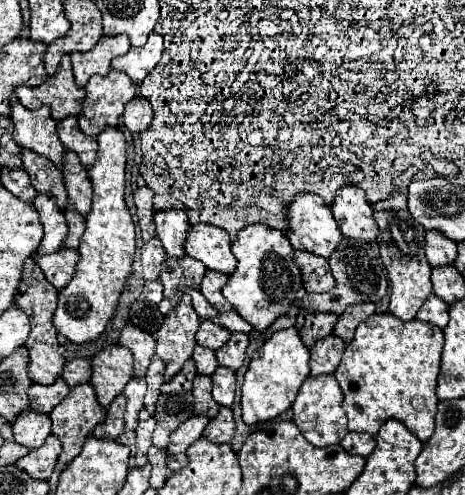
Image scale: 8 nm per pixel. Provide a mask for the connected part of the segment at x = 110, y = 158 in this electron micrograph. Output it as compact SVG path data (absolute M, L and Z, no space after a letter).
M105 127L97 137L97 161L89 171L93 185L93 209L87 217L87 229L79 245L79 263L75 277L59 293L59 305L53 317L57 331L73 343L97 339L111 321L135 259L135 225L125 205L125 137L115 127Z

